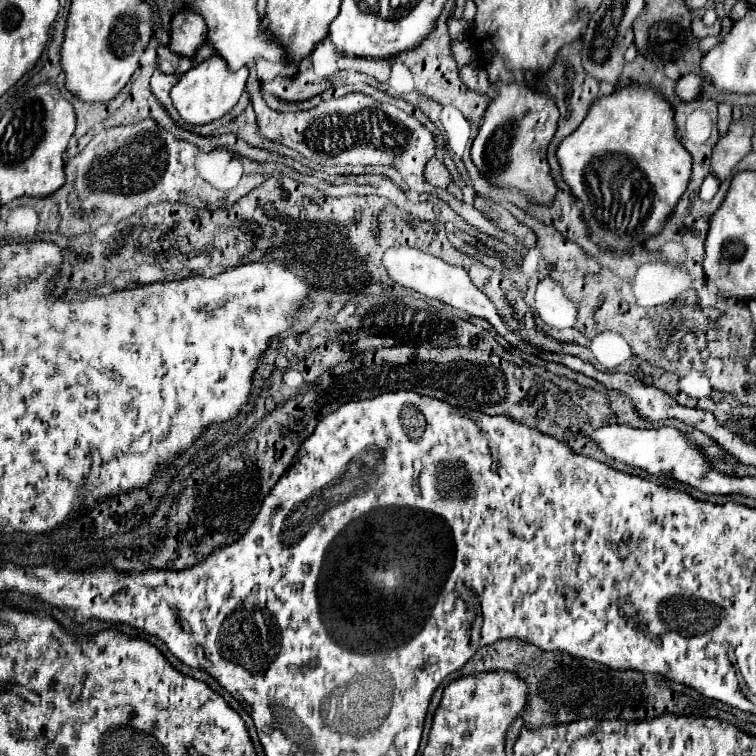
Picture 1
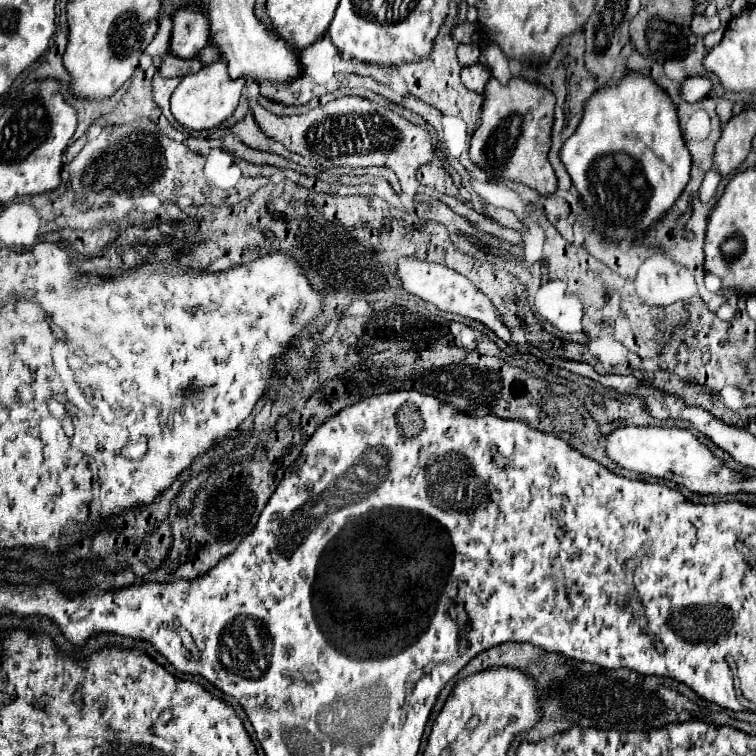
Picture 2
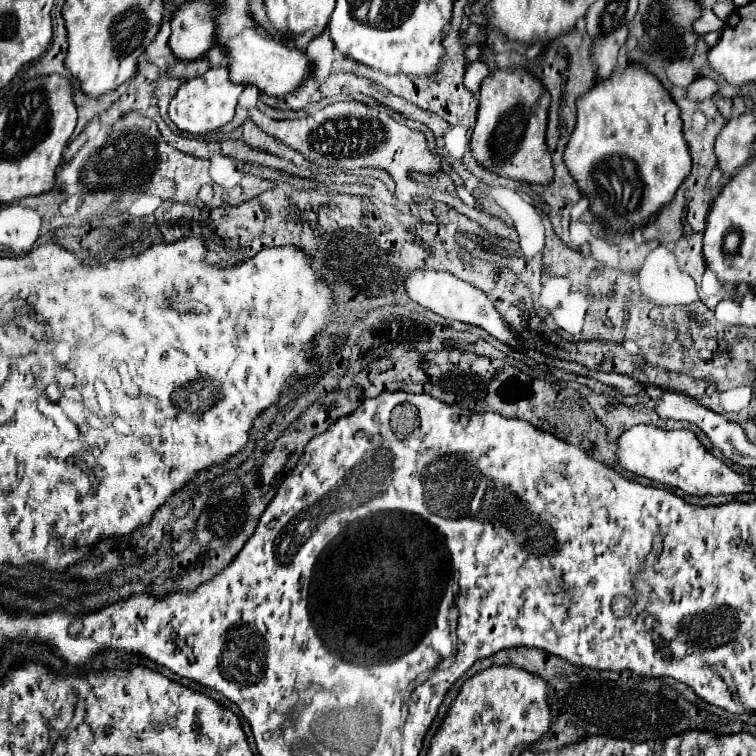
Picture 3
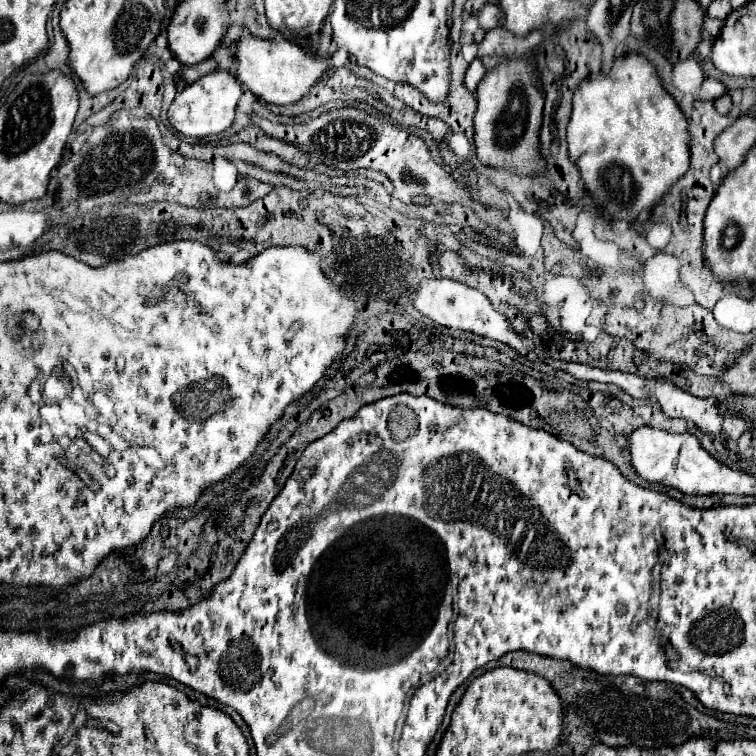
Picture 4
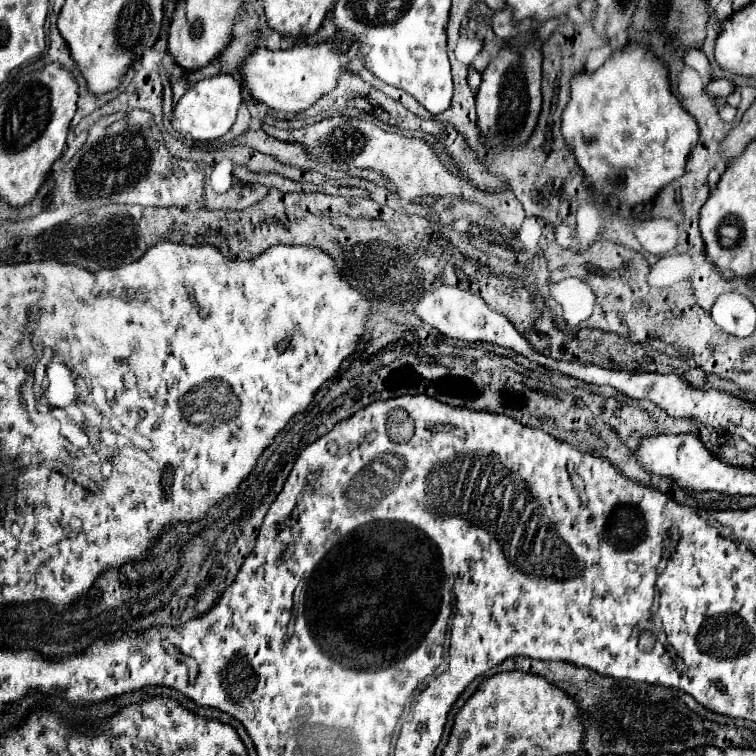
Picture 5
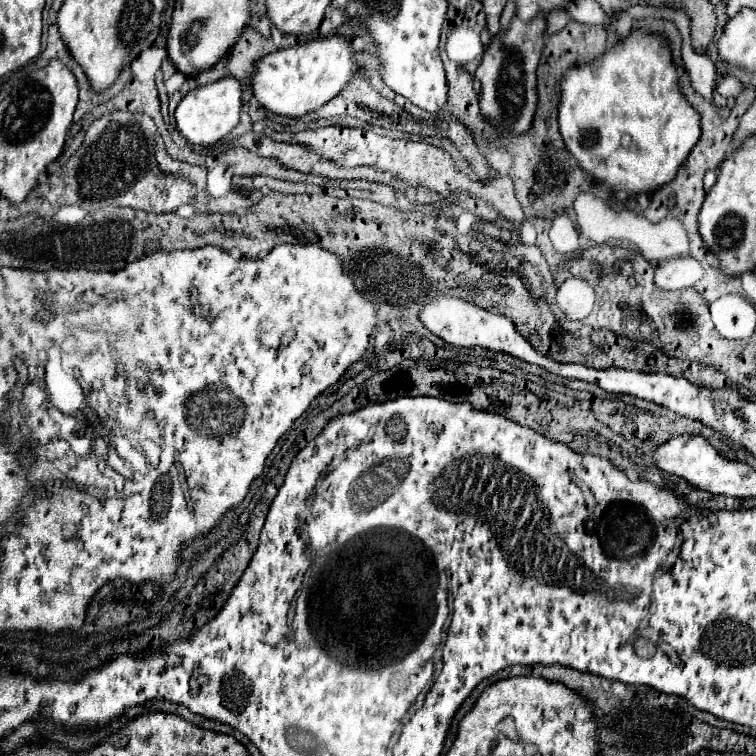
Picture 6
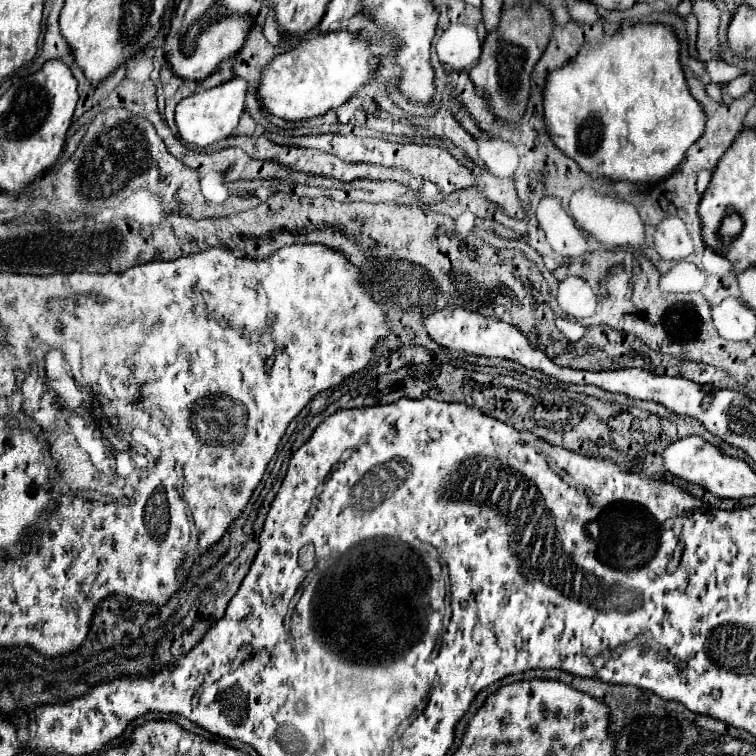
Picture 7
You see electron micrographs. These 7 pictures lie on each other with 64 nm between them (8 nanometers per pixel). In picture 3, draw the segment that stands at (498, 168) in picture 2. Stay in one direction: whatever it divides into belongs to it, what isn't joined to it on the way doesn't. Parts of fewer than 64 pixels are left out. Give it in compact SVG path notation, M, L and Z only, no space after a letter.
M526 70L492 72L480 88L478 120L470 142L476 162L498 176L548 186L554 180L554 168L546 146L548 108L548 90Z

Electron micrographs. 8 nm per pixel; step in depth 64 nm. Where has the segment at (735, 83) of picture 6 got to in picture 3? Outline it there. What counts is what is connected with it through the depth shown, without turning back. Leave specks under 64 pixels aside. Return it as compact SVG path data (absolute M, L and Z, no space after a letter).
M696 78L696 80L688 86L686 96L688 96L688 100L692 100L692 102L700 102L700 100L712 98L716 92L718 92L718 84L716 84L712 78Z

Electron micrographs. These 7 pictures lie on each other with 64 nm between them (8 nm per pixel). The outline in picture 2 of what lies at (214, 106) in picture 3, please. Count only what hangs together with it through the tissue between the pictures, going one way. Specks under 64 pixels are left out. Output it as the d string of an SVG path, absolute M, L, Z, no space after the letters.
M216 60L216 62L208 64L208 66L204 66L200 72L188 74L188 76L182 78L182 82L172 92L172 98L170 98L172 114L188 130L214 128L236 110L242 88L244 88L244 82L246 82L244 76L240 76L240 80L230 80L228 70L226 70L226 62Z

